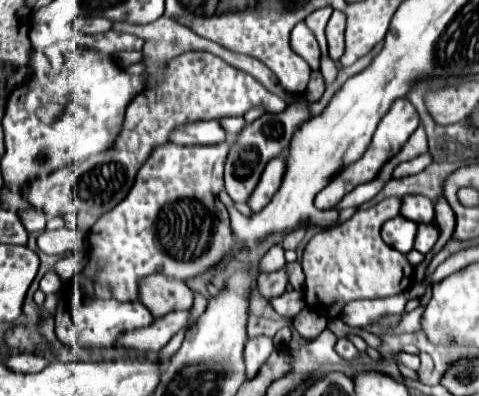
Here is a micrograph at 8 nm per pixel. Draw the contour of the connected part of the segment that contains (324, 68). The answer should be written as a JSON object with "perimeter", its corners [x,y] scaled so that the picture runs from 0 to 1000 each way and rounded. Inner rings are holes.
{"perimeter":[[[672,136],[672,141],[668,141],[668,182],[672,182],[681,212],[689,212],[689,207],[701,197],[701,182],[706,182],[701,157],[697,157],[689,141],[676,141],[676,136]]]}

